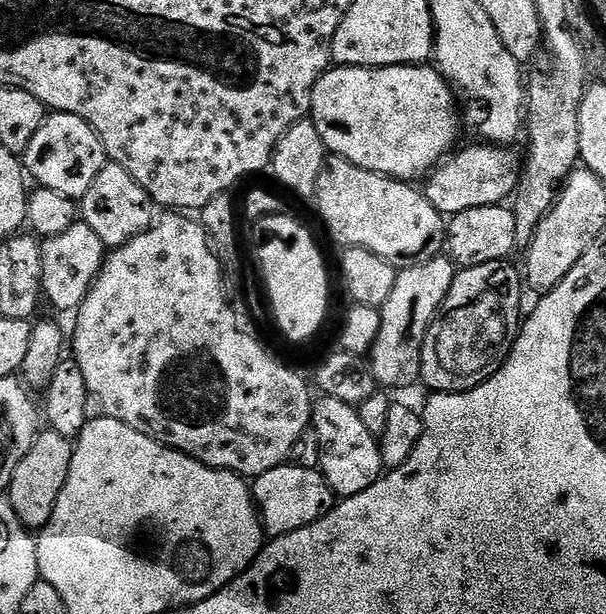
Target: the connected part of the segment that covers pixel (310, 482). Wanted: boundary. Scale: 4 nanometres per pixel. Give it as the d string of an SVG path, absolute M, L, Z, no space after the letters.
M284 464L254 479L253 497L263 529L271 538L280 538L297 528L305 528L324 518L334 508L337 496L329 488L322 469L310 470L294 464Z

